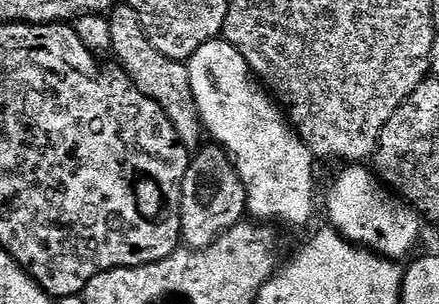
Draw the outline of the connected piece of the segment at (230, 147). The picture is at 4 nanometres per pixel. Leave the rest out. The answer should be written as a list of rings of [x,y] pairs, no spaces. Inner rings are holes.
[[[218,37],[199,48],[187,60],[187,68],[193,106],[200,115],[202,127],[208,138],[213,138],[210,140],[229,154],[237,168],[237,174],[243,177],[248,214],[257,221],[286,219],[293,227],[303,226],[313,215],[315,157],[309,152],[304,139],[287,122],[282,108],[255,82],[255,76],[243,53],[239,53],[239,49],[235,49],[235,45],[231,45],[225,38]]]

